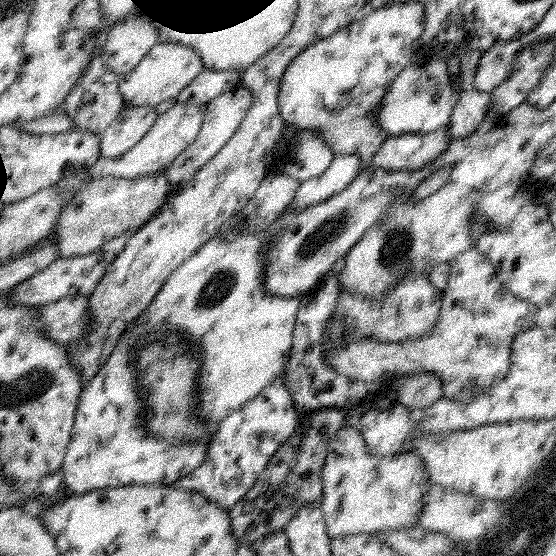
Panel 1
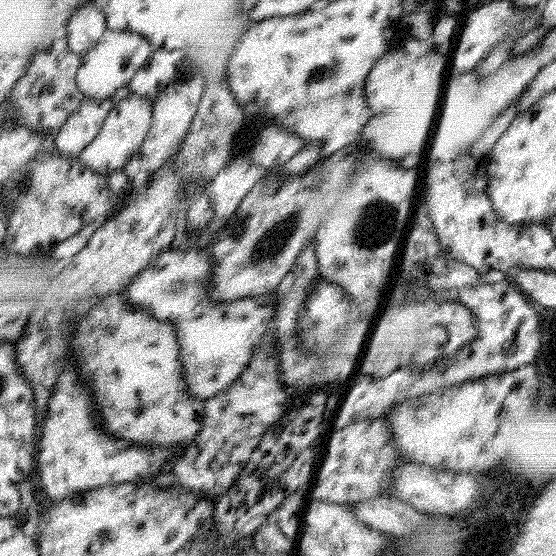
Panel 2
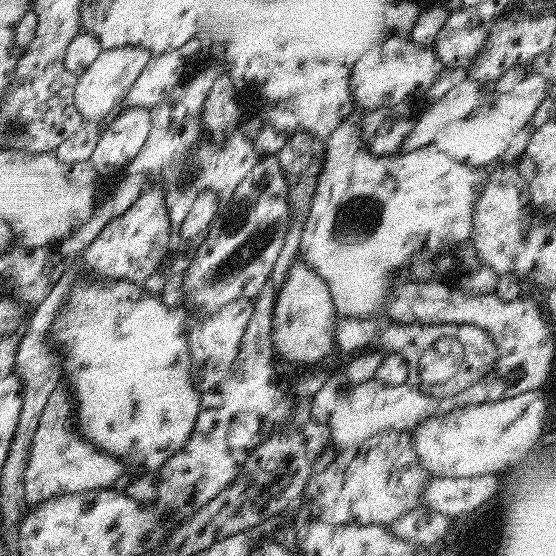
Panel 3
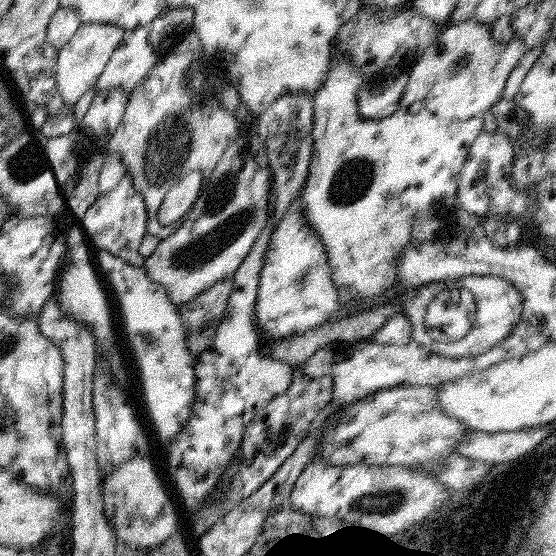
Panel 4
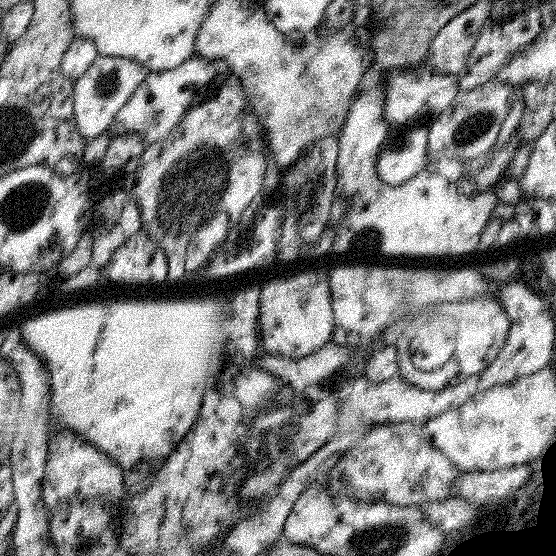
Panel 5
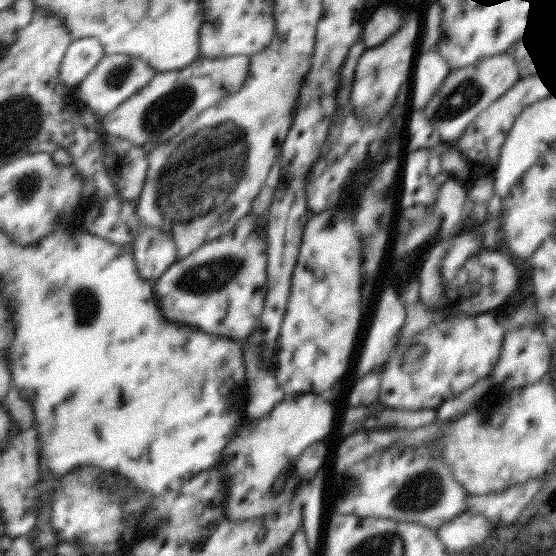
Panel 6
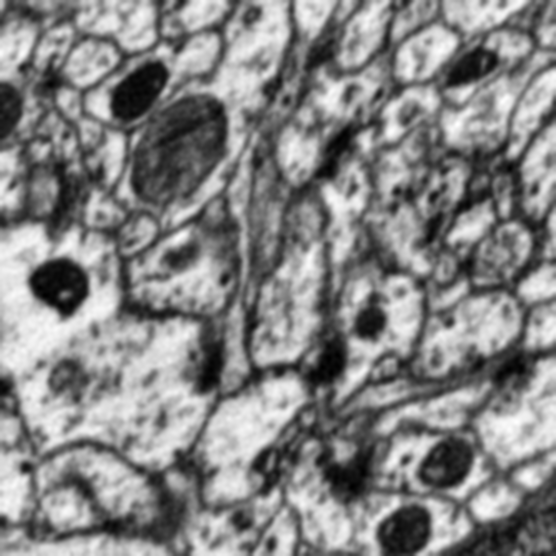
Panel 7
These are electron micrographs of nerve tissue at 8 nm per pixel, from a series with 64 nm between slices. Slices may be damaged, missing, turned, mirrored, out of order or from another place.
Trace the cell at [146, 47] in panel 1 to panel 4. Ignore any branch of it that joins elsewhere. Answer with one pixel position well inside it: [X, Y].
[65, 22]

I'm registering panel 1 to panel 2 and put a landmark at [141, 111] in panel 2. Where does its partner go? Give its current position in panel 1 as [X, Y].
[186, 124]

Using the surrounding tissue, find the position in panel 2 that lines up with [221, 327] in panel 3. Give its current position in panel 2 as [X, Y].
[226, 330]

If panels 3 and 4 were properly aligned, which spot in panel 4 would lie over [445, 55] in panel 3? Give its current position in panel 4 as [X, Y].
[427, 12]

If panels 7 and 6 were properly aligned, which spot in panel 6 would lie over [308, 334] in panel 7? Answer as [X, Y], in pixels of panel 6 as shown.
[331, 362]

